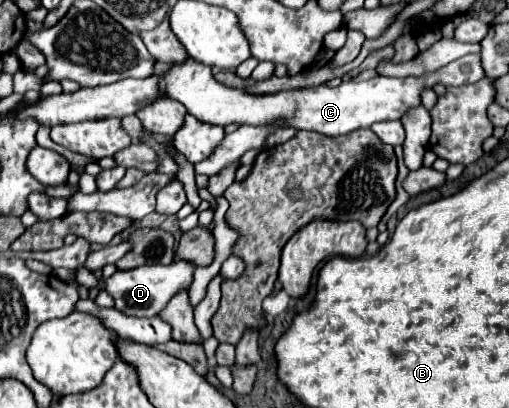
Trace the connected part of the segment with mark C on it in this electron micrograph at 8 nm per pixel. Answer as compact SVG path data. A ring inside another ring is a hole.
M467 54L435 72L427 72L421 76L407 78L391 78L391 76L375 76L367 82L341 82L337 88L329 86L313 86L301 90L285 90L269 96L255 96L243 90L227 88L219 84L211 68L193 62L175 64L167 74L163 74L163 86L167 86L167 96L181 102L189 114L193 114L201 122L227 126L231 122L239 124L267 124L275 118L285 118L289 126L299 130L313 130L327 136L343 136L347 132L369 128L375 122L383 120L399 120L411 108L421 106L421 94L435 84L443 86L463 86L481 80L483 68L479 54Z

